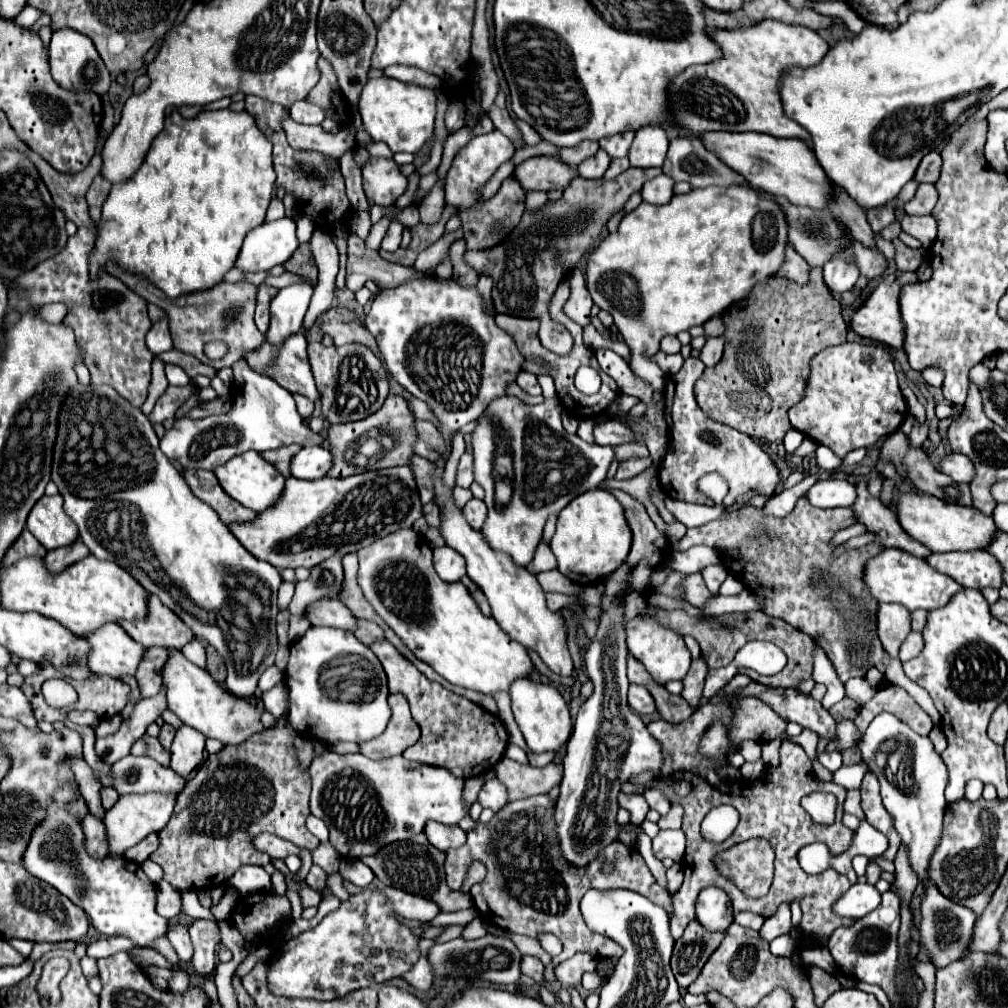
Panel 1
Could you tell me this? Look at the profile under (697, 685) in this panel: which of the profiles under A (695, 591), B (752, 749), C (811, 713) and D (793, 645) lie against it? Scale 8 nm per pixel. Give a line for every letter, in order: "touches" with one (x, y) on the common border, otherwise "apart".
A: apart
B: apart
C: apart
D: touches (705, 660)

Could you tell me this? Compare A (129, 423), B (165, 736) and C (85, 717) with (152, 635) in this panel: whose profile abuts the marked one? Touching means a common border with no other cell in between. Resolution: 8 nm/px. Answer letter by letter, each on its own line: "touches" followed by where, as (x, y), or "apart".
A: touches (173, 612)
B: apart
C: apart

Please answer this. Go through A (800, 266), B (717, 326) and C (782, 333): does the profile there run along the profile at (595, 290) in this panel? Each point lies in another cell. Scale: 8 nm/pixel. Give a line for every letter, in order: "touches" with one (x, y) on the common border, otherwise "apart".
A: touches (783, 260)
B: touches (711, 318)
C: touches (747, 295)

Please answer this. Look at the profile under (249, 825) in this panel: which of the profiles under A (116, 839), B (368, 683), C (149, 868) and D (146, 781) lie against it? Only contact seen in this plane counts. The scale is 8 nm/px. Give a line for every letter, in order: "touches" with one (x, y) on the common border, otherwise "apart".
A: touches (170, 816)
B: touches (291, 726)
C: touches (159, 866)
D: touches (182, 788)

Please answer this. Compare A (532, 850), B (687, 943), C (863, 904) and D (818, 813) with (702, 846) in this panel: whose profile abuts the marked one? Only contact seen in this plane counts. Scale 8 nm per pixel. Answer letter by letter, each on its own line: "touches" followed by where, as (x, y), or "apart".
A: touches (671, 904)
B: touches (685, 929)
C: touches (835, 903)
D: touches (809, 813)

